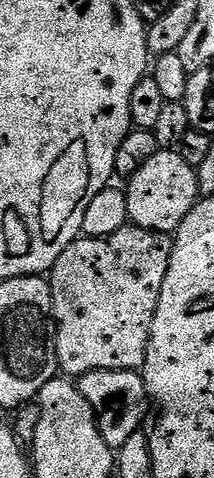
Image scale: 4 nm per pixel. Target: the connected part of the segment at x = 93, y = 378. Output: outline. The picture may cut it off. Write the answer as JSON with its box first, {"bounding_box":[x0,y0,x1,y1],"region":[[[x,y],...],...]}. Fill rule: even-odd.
{"bounding_box":[76,370,152,452],"region":[[[97,370],[91,374],[84,374],[76,382],[78,391],[88,400],[94,410],[94,417],[98,419],[100,436],[104,436],[104,444],[115,452],[119,452],[132,436],[136,436],[143,429],[146,413],[151,413],[152,403],[150,393],[146,391],[146,382],[141,373],[136,370]]]}

